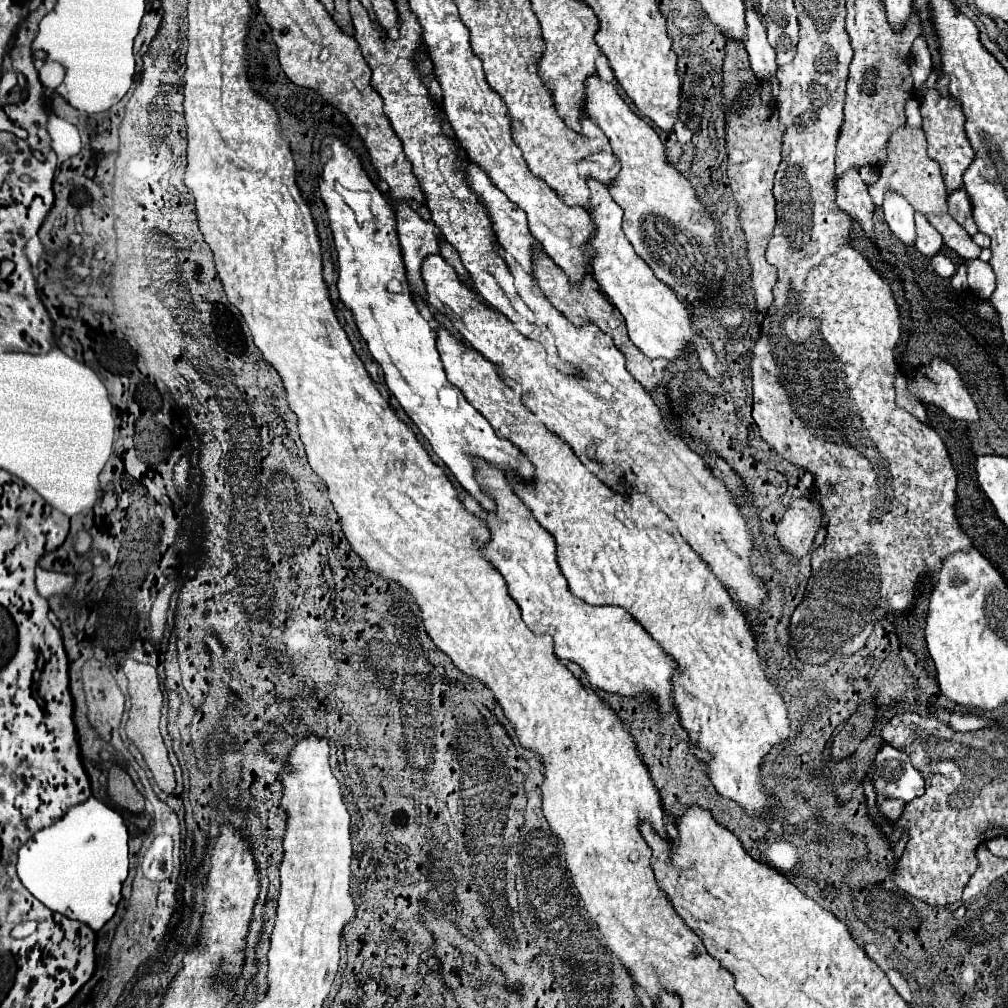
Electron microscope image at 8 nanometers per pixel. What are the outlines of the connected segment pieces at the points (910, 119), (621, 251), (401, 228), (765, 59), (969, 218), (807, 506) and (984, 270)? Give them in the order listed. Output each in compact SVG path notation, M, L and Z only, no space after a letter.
M911 99L905 105L905 115L907 115L907 123L911 127L921 127L921 113L919 113L919 103L915 99Z
M589 181L589 189L591 189L591 205L593 205L591 219L595 221L597 231L593 239L587 243L587 247L595 251L595 259L593 259L595 281L599 283L601 293L625 317L629 339L649 359L665 357L669 361L675 361L685 353L685 349L691 347L697 355L697 361L701 363L703 373L709 379L715 379L717 383L721 383L723 371L717 367L717 357L711 341L693 331L693 319L687 305L675 293L669 293L669 289L665 289L665 285L661 285L661 281L653 277L653 271L649 269L649 265L645 265L645 261L637 257L637 253L633 251L633 245L627 241L621 229L623 213L613 203L607 187L597 185L597 181Z
M399 201L399 205L395 207L395 219L403 249L403 261L407 267L407 277L411 281L411 287L419 293L419 289L423 289L419 273L421 263L427 255L439 253L441 231L433 221L421 219L405 201Z
M745 7L745 23L747 23L747 31L745 31L745 49L749 53L749 61L751 61L751 69L755 73L757 79L769 79L775 75L777 71L777 63L775 63L775 51L767 41L767 33L765 27L761 23L759 11L755 7Z
M961 187L961 189L955 189L949 193L949 213L953 215L953 219L973 237L979 229L975 225L975 219L973 219L973 205L971 205L971 199L967 195L967 191Z
M817 493L799 497L777 523L777 537L787 553L805 553L813 545L815 535L823 523L823 509Z
M969 259L967 261L967 283L971 287L971 291L981 297L981 299L989 299L991 293L995 291L995 273L991 269L989 263L981 261L981 259Z

